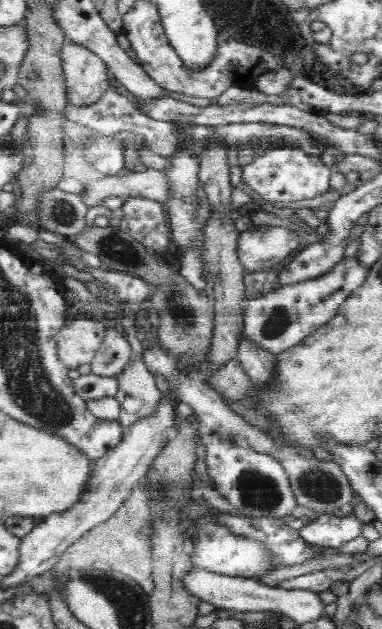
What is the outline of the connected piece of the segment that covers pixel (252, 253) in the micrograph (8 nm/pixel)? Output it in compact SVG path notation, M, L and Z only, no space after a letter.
M268 225L250 226L239 236L236 254L250 271L272 272L300 243L296 231Z

